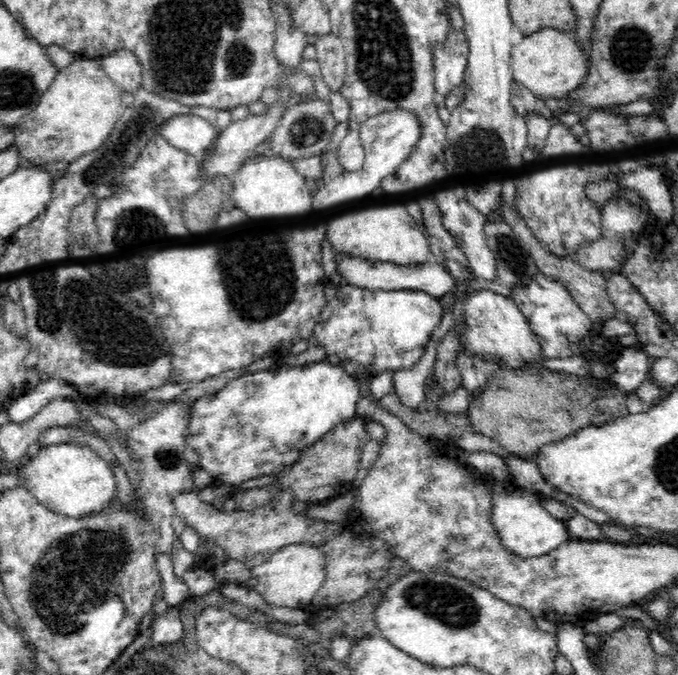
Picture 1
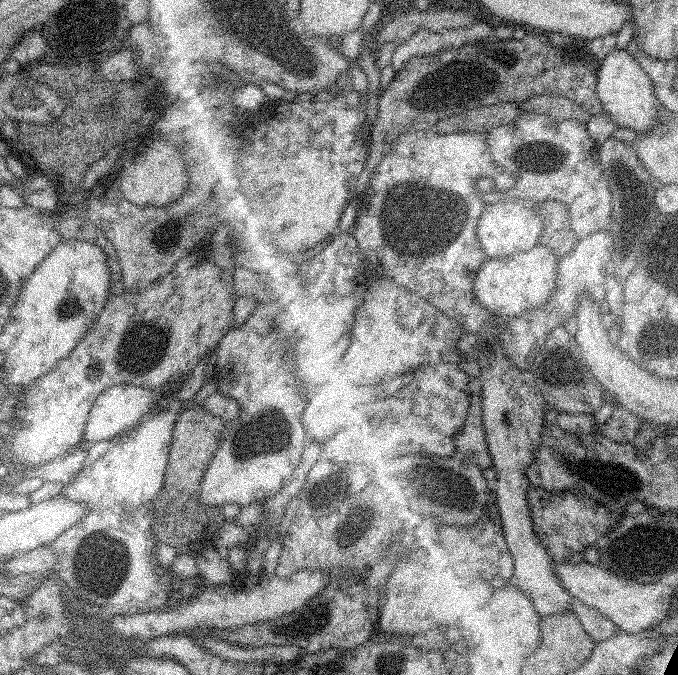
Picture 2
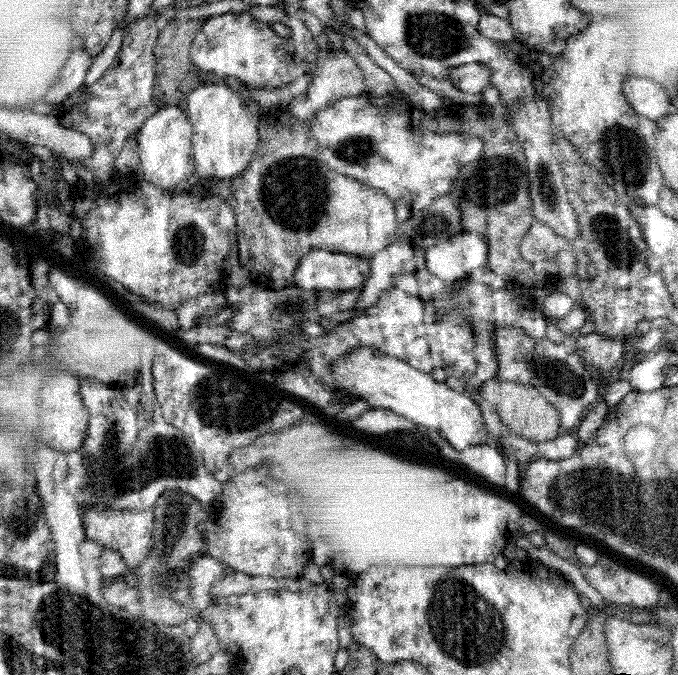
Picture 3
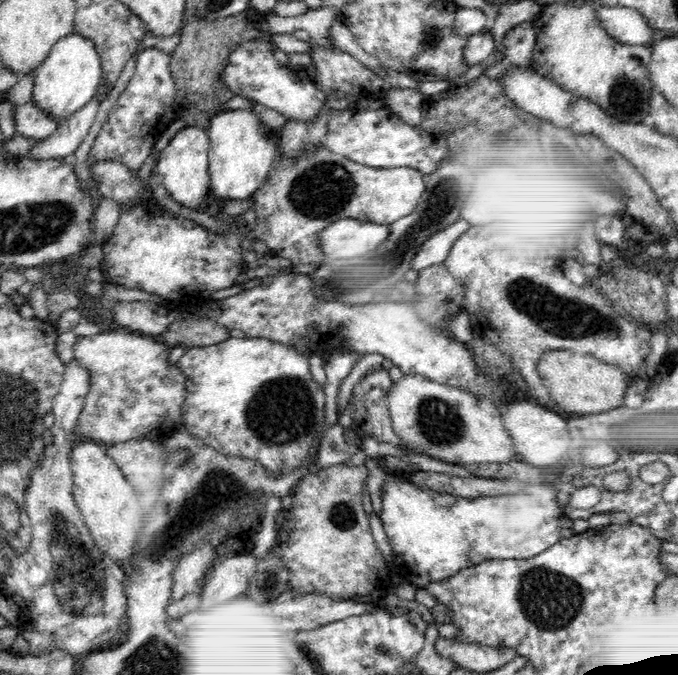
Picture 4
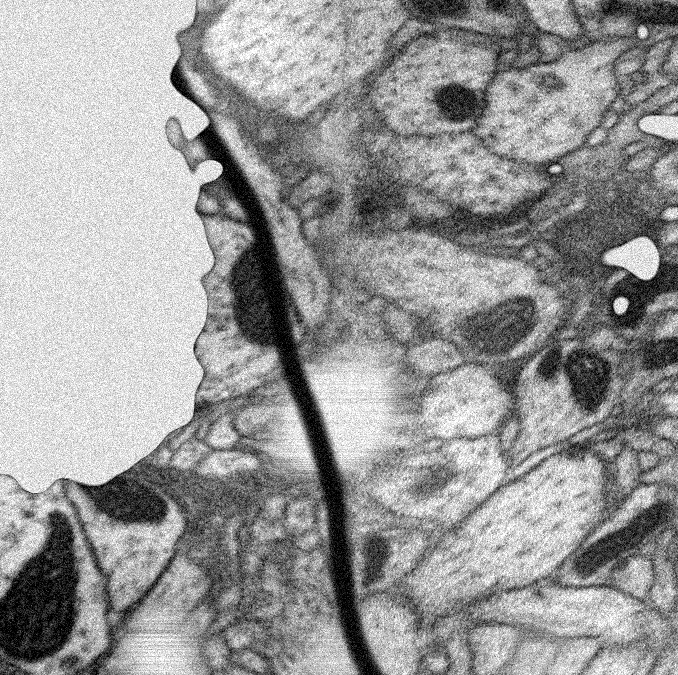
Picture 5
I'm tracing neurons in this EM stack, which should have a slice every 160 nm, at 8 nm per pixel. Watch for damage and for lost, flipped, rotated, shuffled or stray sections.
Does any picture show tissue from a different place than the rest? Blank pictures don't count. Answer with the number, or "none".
5

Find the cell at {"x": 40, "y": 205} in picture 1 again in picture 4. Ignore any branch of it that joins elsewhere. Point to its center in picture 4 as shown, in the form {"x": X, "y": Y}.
{"x": 66, "y": 82}

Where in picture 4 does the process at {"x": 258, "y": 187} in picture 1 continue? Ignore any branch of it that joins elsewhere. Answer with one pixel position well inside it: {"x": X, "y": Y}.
{"x": 242, "y": 153}

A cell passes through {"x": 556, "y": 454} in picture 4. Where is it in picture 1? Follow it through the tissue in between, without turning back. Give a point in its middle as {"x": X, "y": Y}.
{"x": 527, "y": 529}

